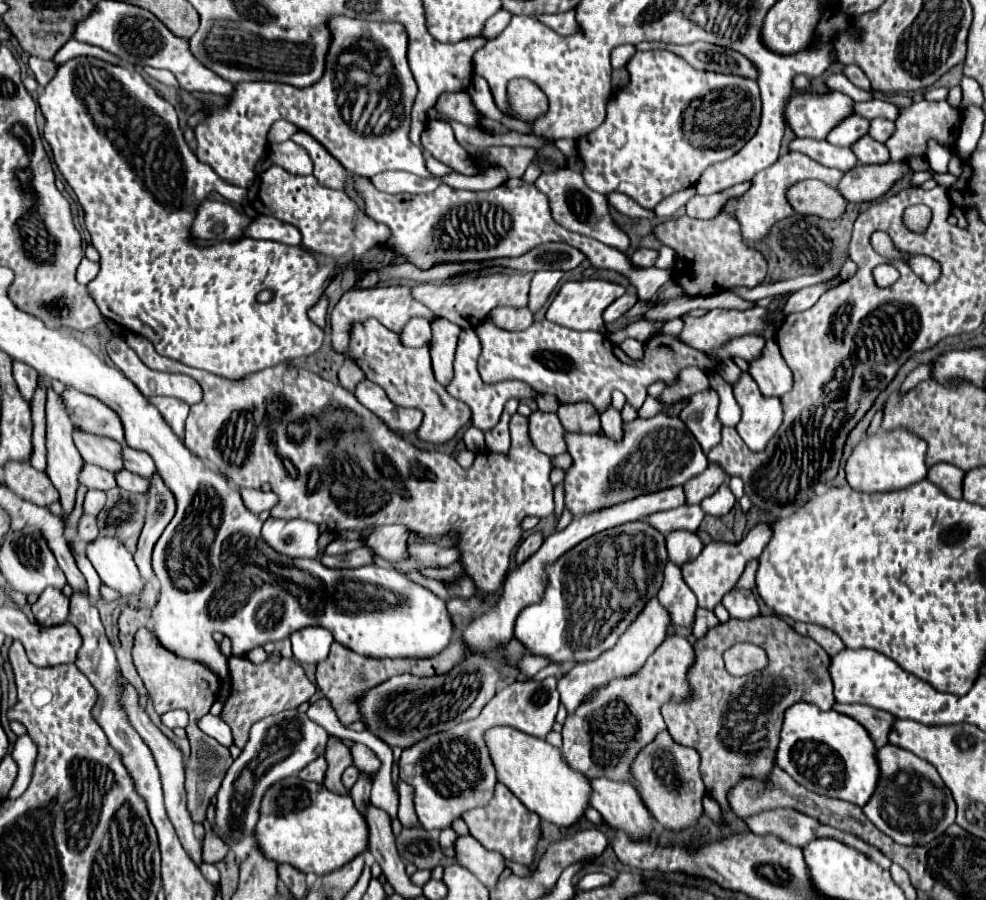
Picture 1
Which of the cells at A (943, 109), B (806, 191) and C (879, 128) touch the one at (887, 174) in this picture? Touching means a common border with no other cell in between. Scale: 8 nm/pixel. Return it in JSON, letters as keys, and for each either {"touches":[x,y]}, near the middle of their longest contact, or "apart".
{"A":{"touches":[897,161]},"B":{"touches":[842,195]},"C":"apart"}

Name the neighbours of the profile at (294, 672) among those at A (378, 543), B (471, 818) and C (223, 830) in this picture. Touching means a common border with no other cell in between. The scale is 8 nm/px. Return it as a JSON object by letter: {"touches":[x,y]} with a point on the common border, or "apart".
{"A":"apart","B":"apart","C":{"touches":[262,718]}}

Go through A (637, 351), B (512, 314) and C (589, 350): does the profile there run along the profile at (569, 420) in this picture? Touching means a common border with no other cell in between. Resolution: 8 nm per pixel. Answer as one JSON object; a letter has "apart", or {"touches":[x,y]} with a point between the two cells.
{"A":"apart","B":"apart","C":{"touches":[582,401]}}

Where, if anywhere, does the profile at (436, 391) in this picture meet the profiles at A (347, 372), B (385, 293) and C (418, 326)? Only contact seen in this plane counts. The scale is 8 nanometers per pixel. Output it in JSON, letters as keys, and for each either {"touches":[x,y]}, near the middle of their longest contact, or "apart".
{"A":{"touches":[357,365]},"B":{"touches":[365,320]},"C":{"touches":[410,346]}}

